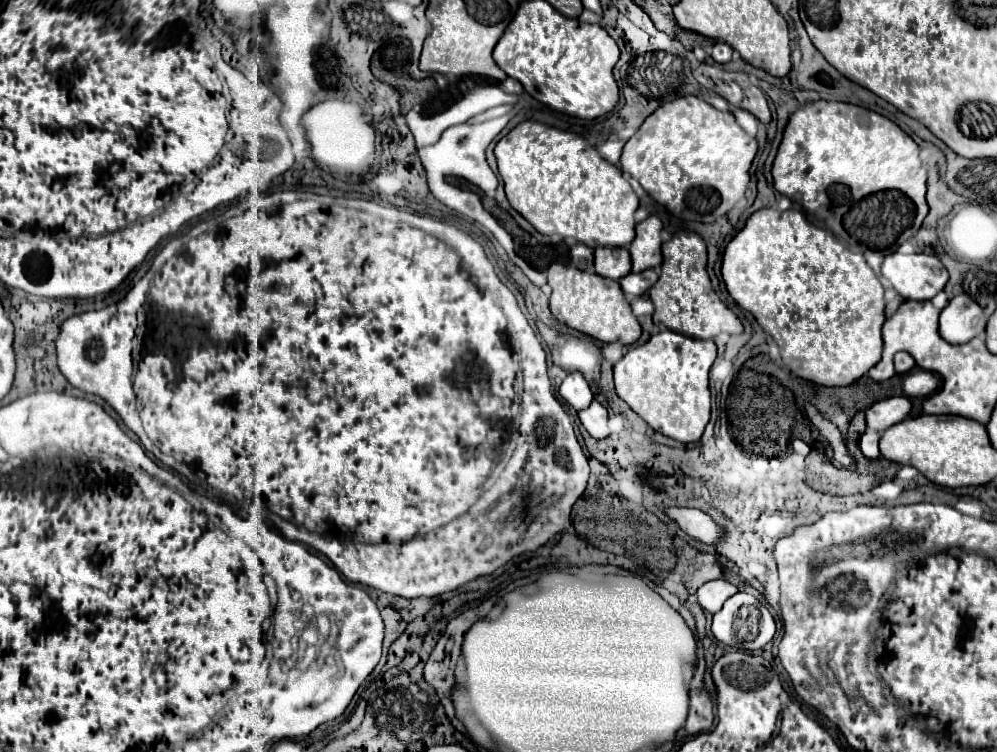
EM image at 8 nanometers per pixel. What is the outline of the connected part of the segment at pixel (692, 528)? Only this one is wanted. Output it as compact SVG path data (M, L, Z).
M673 507L673 509L667 509L667 515L677 521L677 525L691 537L699 539L701 543L717 543L719 537L723 535L723 529L719 529L719 525L715 525L715 521L699 511L699 509L687 509L687 507Z

